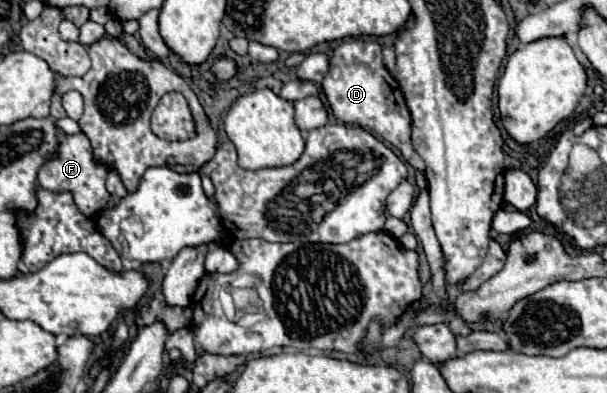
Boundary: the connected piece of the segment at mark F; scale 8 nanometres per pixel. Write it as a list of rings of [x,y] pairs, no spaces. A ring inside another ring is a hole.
[[[65,135],[57,145],[55,155],[43,163],[43,167],[39,169],[39,175],[37,175],[39,185],[43,189],[71,191],[79,211],[87,217],[93,217],[95,213],[103,211],[111,199],[111,195],[105,189],[105,177],[107,177],[107,169],[93,163],[91,145],[85,135]]]

